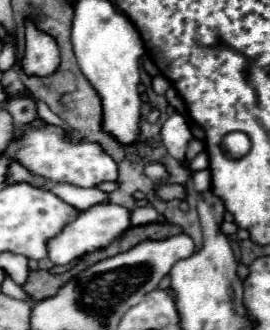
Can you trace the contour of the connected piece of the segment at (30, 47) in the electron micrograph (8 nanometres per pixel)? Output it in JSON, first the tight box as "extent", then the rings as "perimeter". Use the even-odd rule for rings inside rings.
{"extent":[21,18,61,76],"perimeter":[[[25,18],[25,56],[21,68],[29,76],[51,76],[61,62],[59,44],[53,36],[39,30],[31,18]]]}

